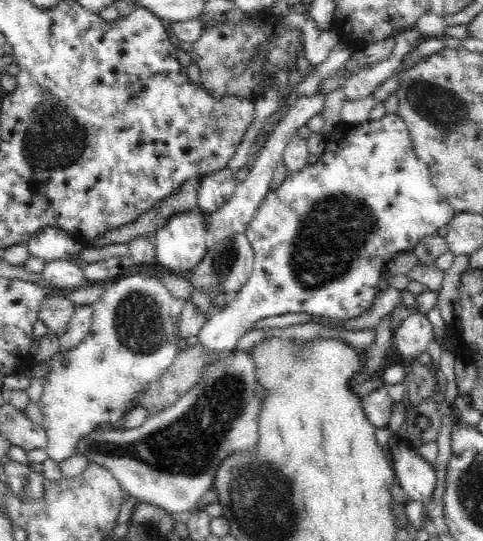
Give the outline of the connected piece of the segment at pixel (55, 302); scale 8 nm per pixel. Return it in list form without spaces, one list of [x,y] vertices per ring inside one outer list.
[[[64,295],[45,296],[41,308],[39,308],[38,319],[47,326],[48,332],[60,337],[68,330],[68,324],[73,316],[75,305]]]

